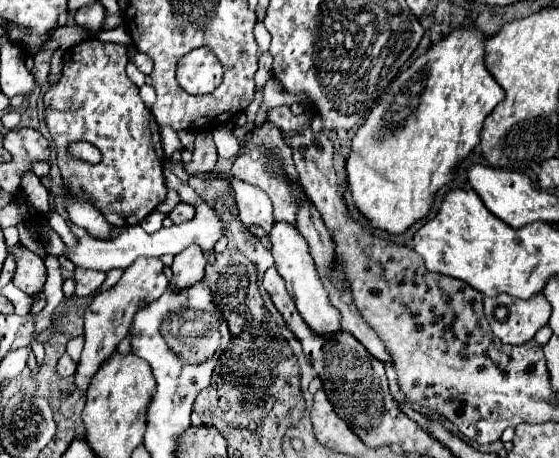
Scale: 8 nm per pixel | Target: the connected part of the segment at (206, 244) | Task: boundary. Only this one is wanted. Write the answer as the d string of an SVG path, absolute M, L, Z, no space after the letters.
M165 168L165 180L167 180L167 188L173 188L183 202L189 202L189 204L193 204L193 206L197 208L197 214L195 214L193 220L189 220L189 222L185 222L185 224L179 224L179 226L161 228L161 230L155 232L155 234L147 234L139 224L137 224L137 226L127 226L127 228L121 230L121 234L119 234L115 240L103 242L103 240L85 236L85 238L77 238L77 244L75 244L73 248L69 248L69 246L65 246L65 242L61 240L61 236L59 236L51 226L47 226L47 222L45 222L43 218L39 218L39 220L33 222L33 224L35 224L35 230L37 230L37 234L39 234L39 240L41 240L41 244L45 246L45 250L47 250L49 256L55 256L55 258L65 256L65 258L69 258L77 268L91 268L91 270L103 270L103 272L107 272L107 270L111 270L111 268L123 268L123 270L125 270L125 268L127 268L135 258L139 258L139 256L147 256L147 258L155 258L155 256L163 256L163 254L175 256L175 254L179 254L181 250L185 250L185 246L191 246L191 244L197 244L197 246L201 246L201 250L211 252L213 246L215 246L215 242L223 236L223 222L217 218L215 210L211 210L211 208L195 194L193 188L189 188L187 184L183 184L183 182L181 182L175 174L171 174L167 168Z

